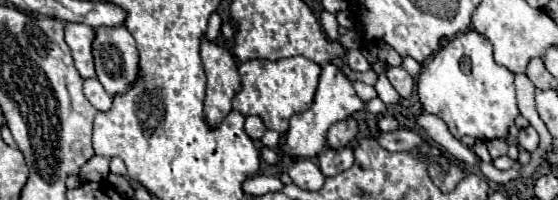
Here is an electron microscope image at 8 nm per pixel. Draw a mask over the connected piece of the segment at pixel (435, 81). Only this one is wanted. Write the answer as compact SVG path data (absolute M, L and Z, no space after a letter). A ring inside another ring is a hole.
M473 29L457 35L425 63L417 79L417 93L423 109L441 117L455 139L461 139L463 135L475 139L505 139L507 129L519 115L513 73L493 61L489 41Z

